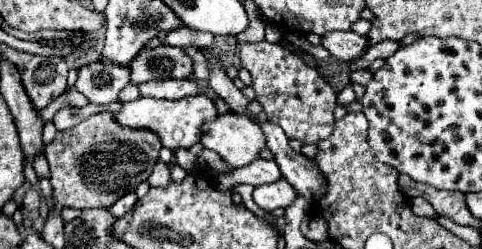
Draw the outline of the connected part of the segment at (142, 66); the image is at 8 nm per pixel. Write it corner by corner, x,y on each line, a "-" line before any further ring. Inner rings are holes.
160,45
142,49
130,65
132,83
148,83
154,79
186,79
192,75
192,59
180,47

